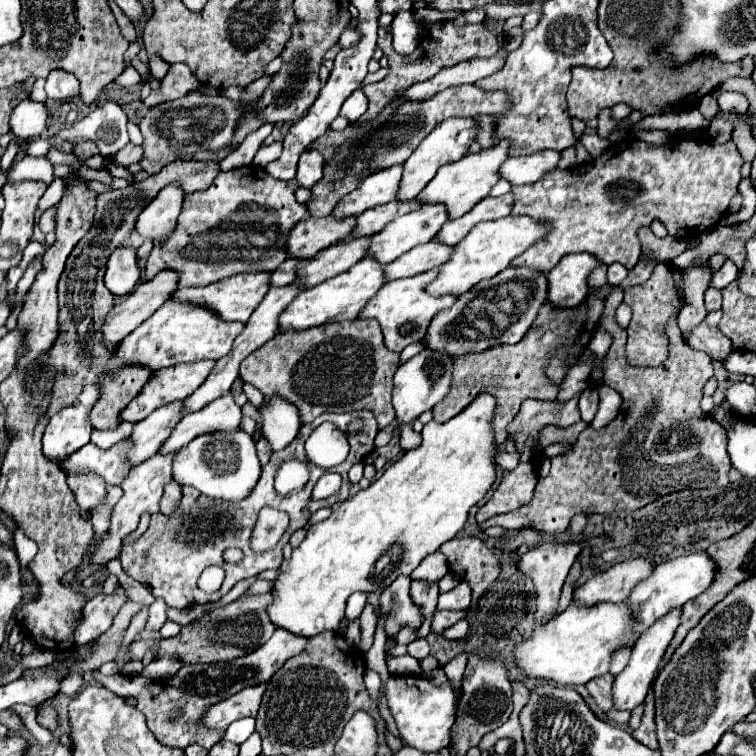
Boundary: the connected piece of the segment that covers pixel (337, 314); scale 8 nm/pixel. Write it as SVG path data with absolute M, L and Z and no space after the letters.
M364 257L358 261L350 271L344 271L332 279L322 281L320 285L314 285L306 291L302 291L280 315L280 331L286 329L308 329L316 325L324 325L330 321L350 321L360 315L360 311L366 307L366 303L384 287L386 275L384 265L374 257Z

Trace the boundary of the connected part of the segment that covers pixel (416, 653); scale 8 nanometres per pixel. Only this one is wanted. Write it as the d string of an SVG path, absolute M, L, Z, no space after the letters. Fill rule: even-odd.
M416 639L414 643L408 645L408 655L416 657L416 659L424 659L430 655L430 645L426 639Z

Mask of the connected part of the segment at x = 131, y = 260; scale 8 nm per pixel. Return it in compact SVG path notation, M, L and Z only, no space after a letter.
M116 249L108 259L104 283L114 295L128 295L140 279L140 267L132 249Z

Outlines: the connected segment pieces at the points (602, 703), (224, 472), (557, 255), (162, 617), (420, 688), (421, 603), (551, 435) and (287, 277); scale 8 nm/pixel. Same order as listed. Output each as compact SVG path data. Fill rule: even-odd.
M600 675L596 679L592 679L586 687L590 691L590 695L596 699L598 707L602 711L610 711L614 709L614 703L612 703L612 685L614 685L614 675Z
M242 429L236 433L208 433L208 435L200 435L196 437L192 443L188 443L186 447L182 447L176 453L174 459L174 467L172 467L172 475L180 485L192 485L196 487L200 493L212 497L212 499L220 499L220 501L240 501L246 499L252 489L256 487L258 479L260 479L262 467L256 455L256 447L254 447L254 439L250 439L248 433L244 433ZM216 439L226 441L226 445L234 447L234 459L228 459L228 453L224 453L222 457L214 457L212 461L206 459L208 449L216 443Z
M674 137L664 145L648 145L640 139L622 139L614 143L614 151L606 151L600 157L592 159L590 163L570 167L570 169L556 169L548 179L540 179L540 183L520 185L512 191L516 193L514 199L514 215L532 215L534 219L548 219L552 223L552 233L544 241L536 241L520 259L512 261L512 265L526 265L536 271L548 273L564 255L588 251L596 255L602 263L622 263L626 269L634 267L640 257L640 245L636 231L642 225L650 225L652 219L660 219L668 233L678 239L692 239L702 231L718 225L720 219L728 213L730 199L738 193L738 185L742 181L742 165L744 159L740 157L734 141L718 143L698 143L698 139L682 139Z
M154 599L150 605L150 617L146 623L146 629L160 629L166 621L166 603L164 599Z
M390 675L384 685L384 695L406 745L412 745L420 751L438 751L450 743L448 731L456 715L456 693L450 683L436 687L422 675Z
M412 581L410 597L412 597L414 605L420 609L422 619L426 621L436 611L436 605L438 605L438 585L436 583L426 585L426 583L420 583L420 581Z
M578 421L574 425L568 427L556 427L556 425L546 425L540 433L538 433L538 447L546 449L552 443L574 443L576 437L588 427L588 423Z
M288 257L288 259L272 273L272 285L290 283L292 279L296 279L296 265L298 265L298 263L300 263L300 259Z

